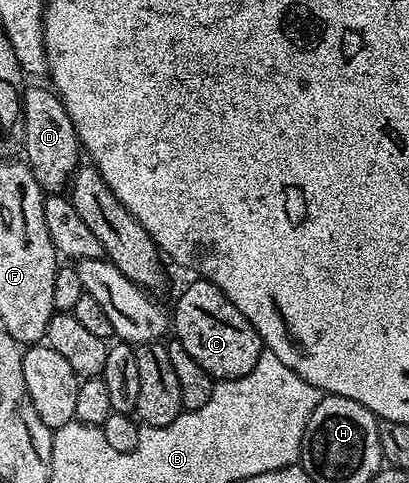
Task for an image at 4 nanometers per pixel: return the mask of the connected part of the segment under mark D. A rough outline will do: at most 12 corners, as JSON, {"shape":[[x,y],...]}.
{"shape":[[54,88],[23,90],[21,153],[44,194],[81,164],[73,119]]}

